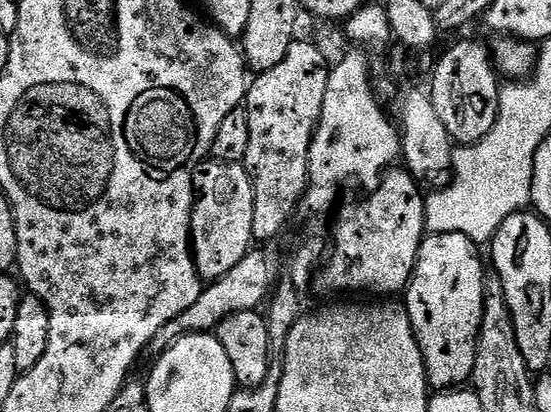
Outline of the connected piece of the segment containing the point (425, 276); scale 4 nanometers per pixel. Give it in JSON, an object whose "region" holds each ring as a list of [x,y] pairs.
{"region":[[[429,233],[419,247],[419,259],[413,278],[410,279],[409,288],[403,294],[403,308],[411,319],[413,334],[425,364],[425,380],[437,391],[448,391],[454,387],[464,386],[473,376],[477,336],[483,323],[487,280],[480,251],[479,245],[467,235]]]}

